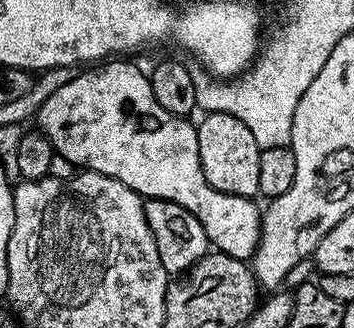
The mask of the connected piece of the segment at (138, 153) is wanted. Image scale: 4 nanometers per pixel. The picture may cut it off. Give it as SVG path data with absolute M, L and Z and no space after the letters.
M105 61L100 65L94 66L92 69L82 70L81 75L76 77L75 81L70 81L67 85L62 85L51 97L43 103L42 107L36 111L35 122L42 135L51 141L54 152L58 156L61 155L69 163L74 163L74 168L88 169L97 171L100 175L111 177L115 181L123 181L123 185L127 185L137 195L145 199L166 199L175 205L183 205L183 209L187 209L187 213L191 213L199 221L199 225L203 225L203 229L207 233L210 244L216 250L221 251L224 255L230 255L236 259L252 260L253 254L257 252L257 242L261 236L261 212L260 206L253 204L254 200L248 195L232 195L231 193L223 193L219 189L215 189L207 181L207 177L203 177L203 165L199 161L199 137L197 129L188 118L180 115L172 115L167 113L167 109L163 109L163 105L159 105L159 101L155 101L155 93L151 93L151 81L148 74L143 70L140 71L133 63L125 63L129 61Z

